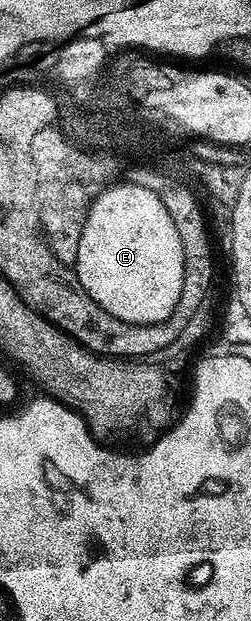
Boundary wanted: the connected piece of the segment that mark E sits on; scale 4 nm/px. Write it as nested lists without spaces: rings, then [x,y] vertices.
[[[131,184],[131,208],[123,208],[127,204],[127,196],[123,192],[118,192],[118,187],[108,186],[99,193],[91,202],[91,208],[87,212],[87,221],[83,223],[83,233],[81,234],[81,242],[77,246],[77,258],[73,265],[75,277],[81,282],[81,286],[89,294],[89,298],[93,298],[93,302],[102,311],[113,314],[117,318],[121,318],[130,324],[153,324],[161,323],[165,319],[169,319],[173,314],[177,300],[180,297],[181,280],[182,280],[182,250],[181,241],[177,236],[177,229],[170,218],[168,211],[163,205],[162,195],[153,190],[149,190],[140,184]]]

